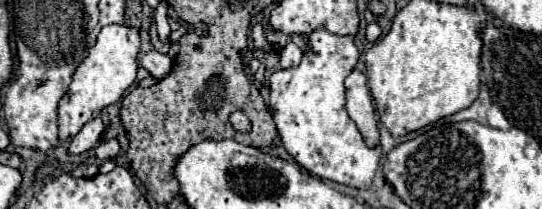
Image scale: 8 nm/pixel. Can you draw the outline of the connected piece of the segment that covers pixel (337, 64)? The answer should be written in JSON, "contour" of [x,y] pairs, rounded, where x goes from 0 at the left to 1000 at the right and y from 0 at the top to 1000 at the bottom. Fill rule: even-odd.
{"contour":[[[579,139],[568,167],[568,244],[550,321],[498,359],[498,541],[528,722],[565,818],[657,904],[679,904],[697,809],[705,713],[679,713],[638,531],[635,378],[661,301],[661,225],[646,167],[616,167]]]}

